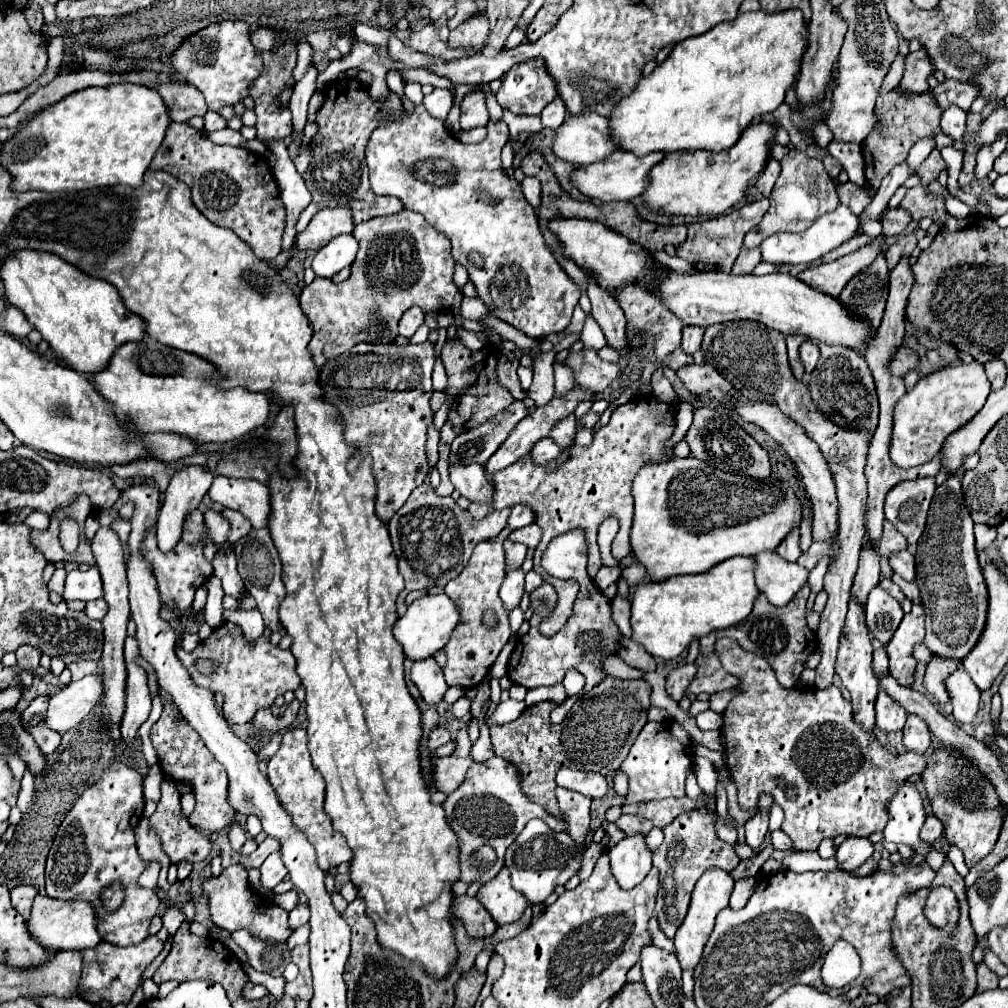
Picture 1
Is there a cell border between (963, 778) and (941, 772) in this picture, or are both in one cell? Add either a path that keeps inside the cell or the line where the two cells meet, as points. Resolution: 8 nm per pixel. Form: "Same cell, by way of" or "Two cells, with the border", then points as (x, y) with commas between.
Same cell, by way of (952, 775)

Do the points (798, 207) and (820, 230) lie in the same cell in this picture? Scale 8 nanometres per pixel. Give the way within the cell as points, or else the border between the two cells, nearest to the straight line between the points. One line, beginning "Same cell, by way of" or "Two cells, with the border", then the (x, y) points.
Two cells, with the border (759, 247), (768, 236), (776, 234), (776, 232), (799, 232), (810, 228), (820, 216), (833, 212), (841, 205)

